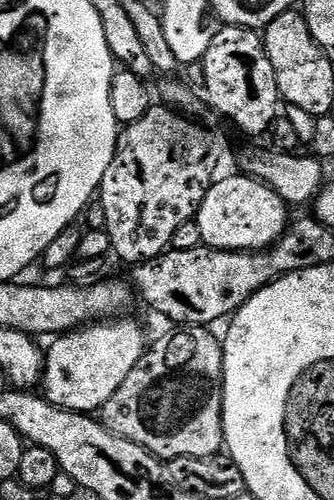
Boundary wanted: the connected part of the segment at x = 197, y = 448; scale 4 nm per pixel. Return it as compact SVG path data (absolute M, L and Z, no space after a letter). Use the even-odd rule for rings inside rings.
M177 328L174 334L165 334L157 343L150 345L146 349L144 356L135 364L135 368L127 376L127 380L123 380L123 384L119 384L119 388L111 396L111 400L107 400L107 404L101 407L99 411L100 421L105 429L111 433L119 435L121 438L131 440L135 444L139 444L144 450L149 451L154 458L158 460L168 460L170 458L186 458L187 456L211 456L212 454L220 454L223 450L225 441L225 430L221 427L221 391L219 383L223 378L223 346L212 333L209 328Z

